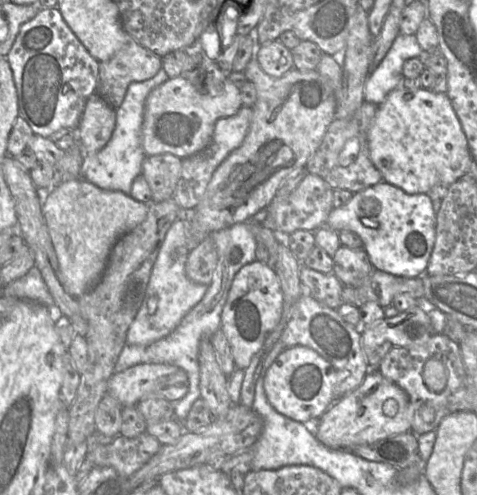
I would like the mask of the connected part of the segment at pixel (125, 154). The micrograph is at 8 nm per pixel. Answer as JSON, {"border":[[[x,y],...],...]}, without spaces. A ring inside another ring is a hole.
{"border":[[[161,68],[153,78],[142,82],[132,82],[129,85],[122,104],[116,109],[116,125],[110,140],[96,153],[85,154],[80,169],[80,178],[104,190],[130,194],[134,179],[141,175],[142,163],[146,157],[142,147],[145,102],[150,92],[168,79],[169,76]]]}

